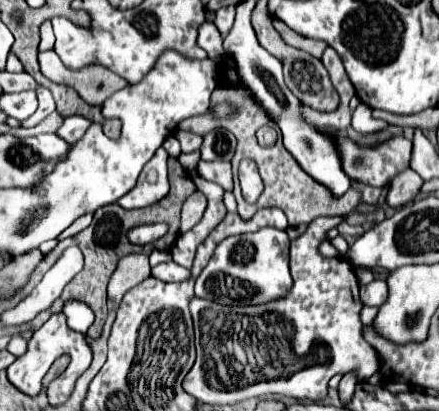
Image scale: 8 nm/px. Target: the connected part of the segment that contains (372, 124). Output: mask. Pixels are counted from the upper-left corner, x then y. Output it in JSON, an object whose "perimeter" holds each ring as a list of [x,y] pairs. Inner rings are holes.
{"perimeter":[[[358,104],[354,108],[354,112],[352,112],[352,126],[360,134],[370,134],[370,132],[378,132],[378,130],[386,128],[386,122],[372,118],[370,116],[370,108],[364,106],[364,104]]]}

